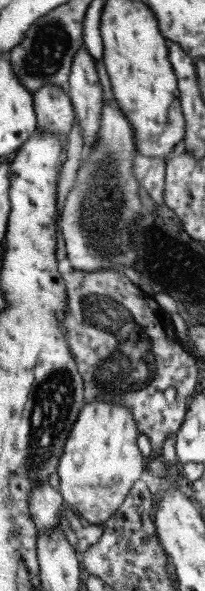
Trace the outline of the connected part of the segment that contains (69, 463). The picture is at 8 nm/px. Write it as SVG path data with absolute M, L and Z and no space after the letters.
M106 396L83 404L66 438L63 450L58 460L57 475L59 476L58 492L62 501L87 520L89 524L100 525L111 518L114 511L122 505L127 492L144 471L144 457L140 455L136 445L139 435L132 419L132 414L122 402L107 402Z

